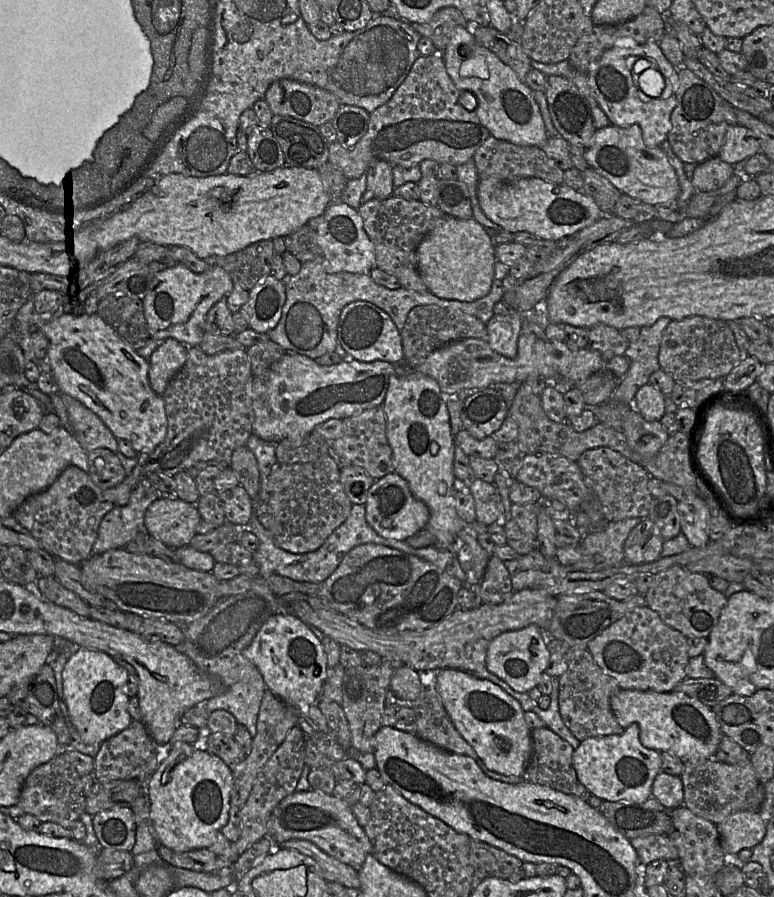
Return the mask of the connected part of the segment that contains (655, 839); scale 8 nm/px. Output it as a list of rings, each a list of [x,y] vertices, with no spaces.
[[[647,835],[630,839],[643,866],[663,859],[676,862],[678,849],[668,835]]]

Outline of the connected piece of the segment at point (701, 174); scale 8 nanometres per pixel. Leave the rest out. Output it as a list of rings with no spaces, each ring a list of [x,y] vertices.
[[[712,157],[696,165],[691,182],[696,192],[710,192],[721,188],[733,173],[733,165]]]

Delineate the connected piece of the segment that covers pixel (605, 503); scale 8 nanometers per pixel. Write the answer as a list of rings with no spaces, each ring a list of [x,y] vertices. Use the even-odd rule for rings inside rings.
[[[608,447],[588,449],[576,462],[609,522],[634,517],[648,518],[653,496],[648,489],[650,475],[644,467]]]

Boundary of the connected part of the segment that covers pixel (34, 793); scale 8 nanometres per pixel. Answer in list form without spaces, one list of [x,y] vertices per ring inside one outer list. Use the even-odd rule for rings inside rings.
[[[55,756],[31,771],[22,786],[18,805],[25,814],[30,814],[41,822],[55,822],[65,828],[71,828],[75,821],[85,813],[85,778],[75,767],[61,756]]]

